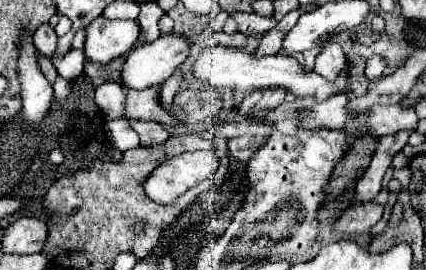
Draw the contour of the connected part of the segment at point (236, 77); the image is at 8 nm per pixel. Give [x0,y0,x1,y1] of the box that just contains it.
[192,47,352,101]

